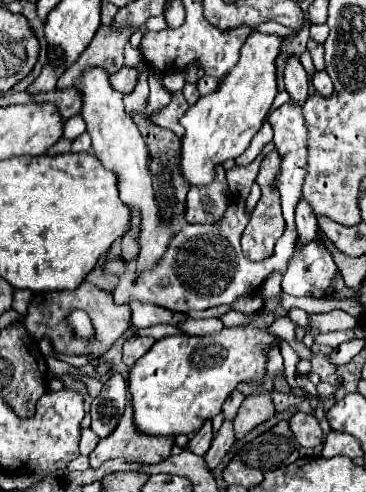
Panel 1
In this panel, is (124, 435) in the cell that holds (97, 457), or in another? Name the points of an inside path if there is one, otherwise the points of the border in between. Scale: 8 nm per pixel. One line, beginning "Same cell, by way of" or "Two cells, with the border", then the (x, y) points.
Same cell, by way of (110, 444)

